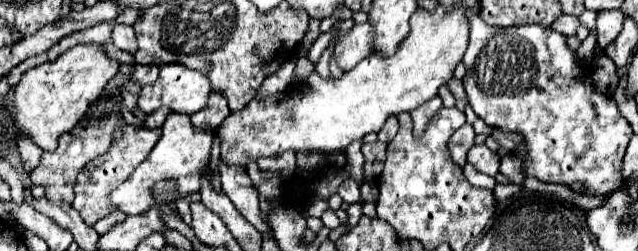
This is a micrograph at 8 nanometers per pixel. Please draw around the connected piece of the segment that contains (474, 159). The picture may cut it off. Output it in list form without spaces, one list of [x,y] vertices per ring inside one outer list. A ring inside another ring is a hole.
[[[473,146],[467,154],[467,162],[489,176],[497,176],[499,172],[499,154],[491,152],[487,146]]]

